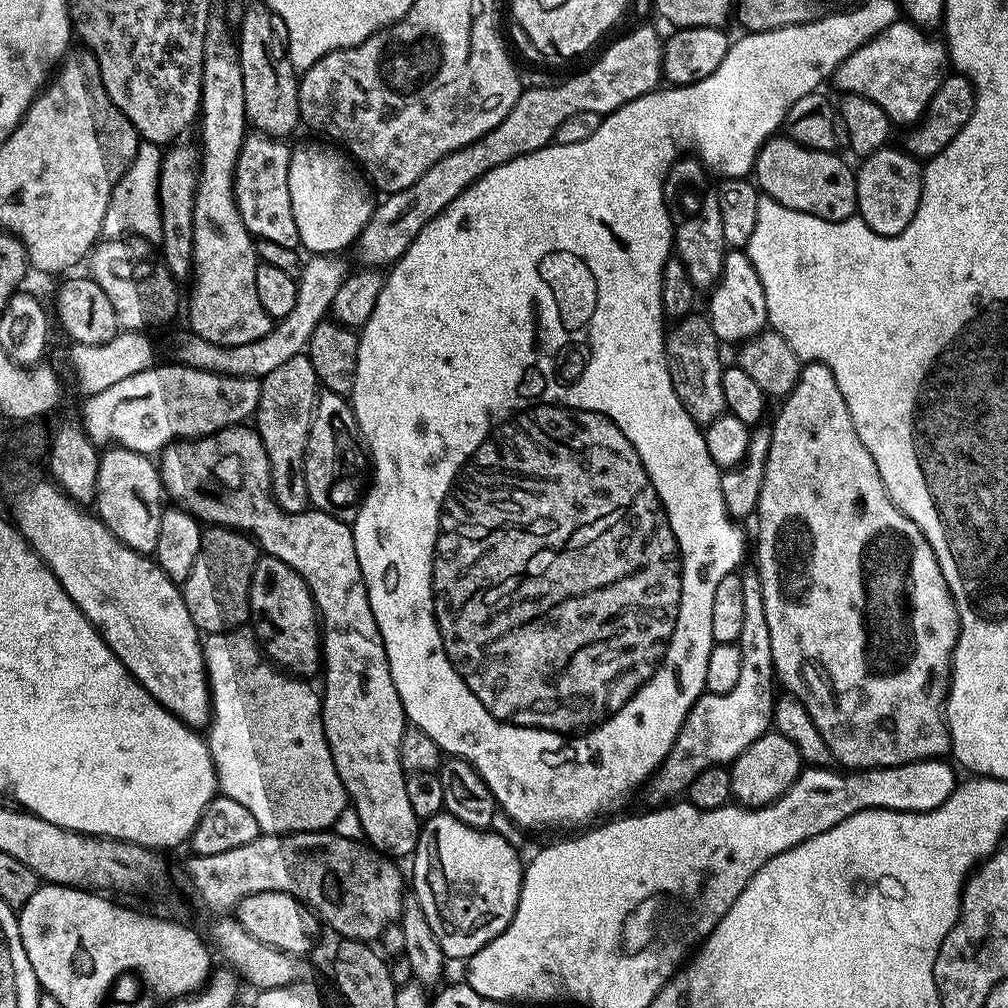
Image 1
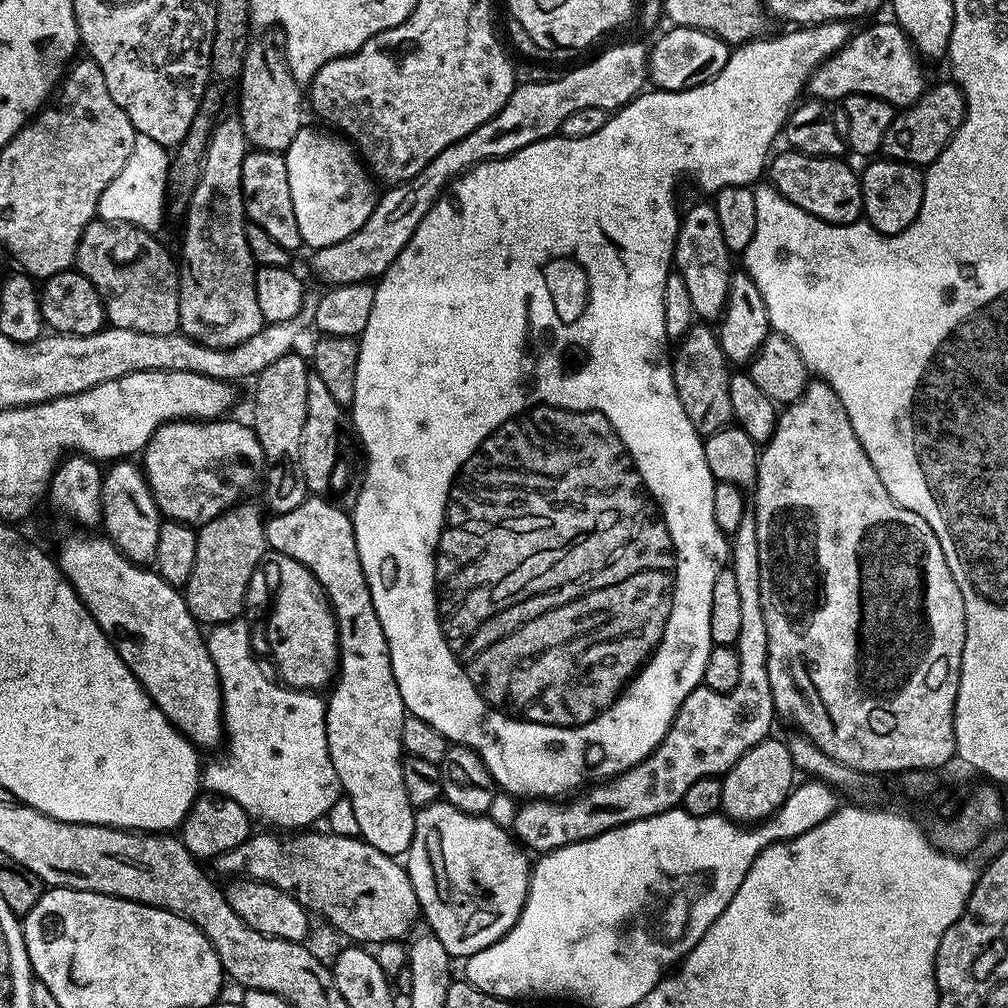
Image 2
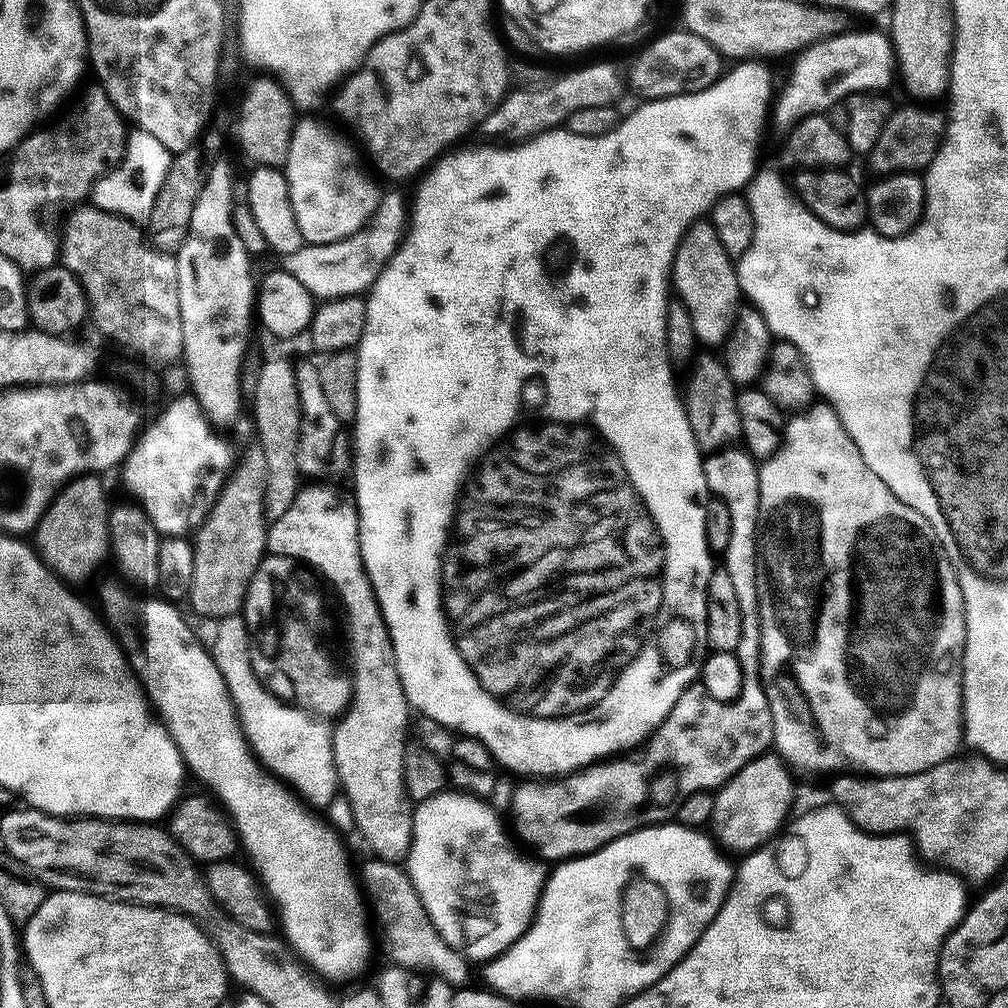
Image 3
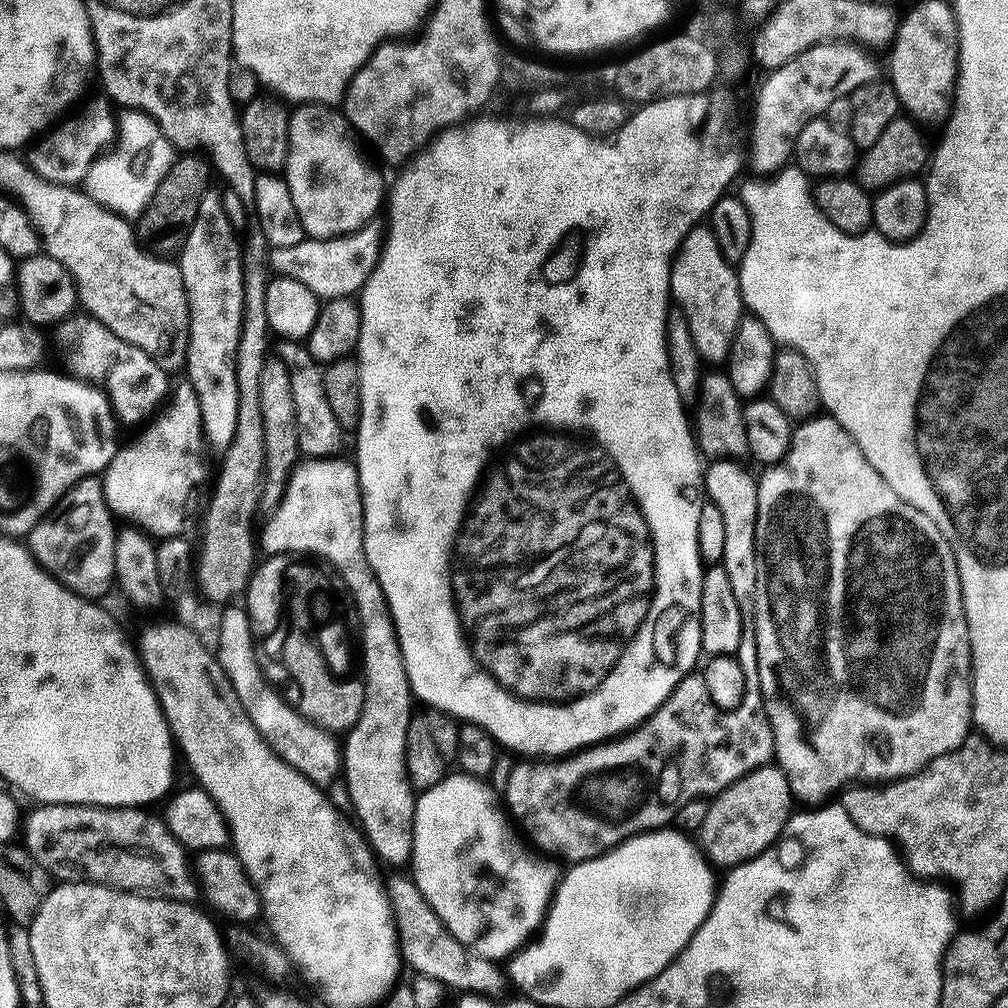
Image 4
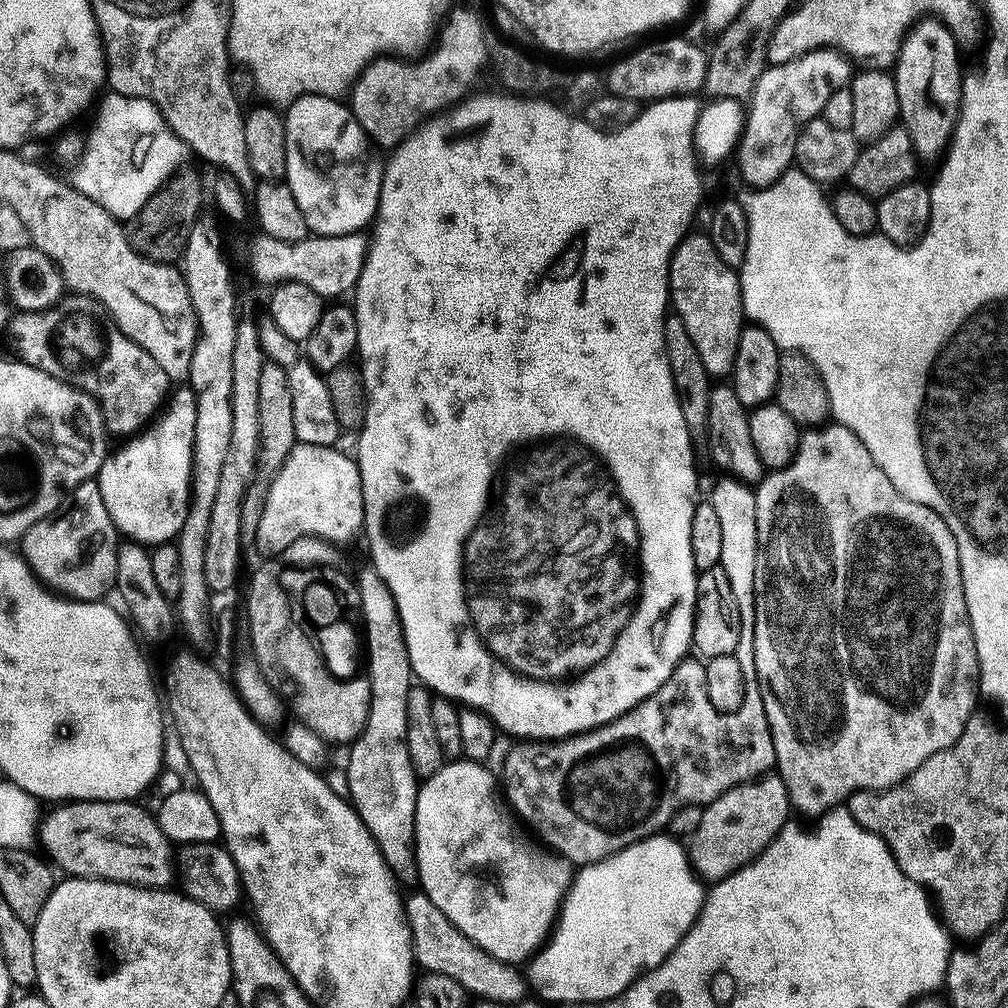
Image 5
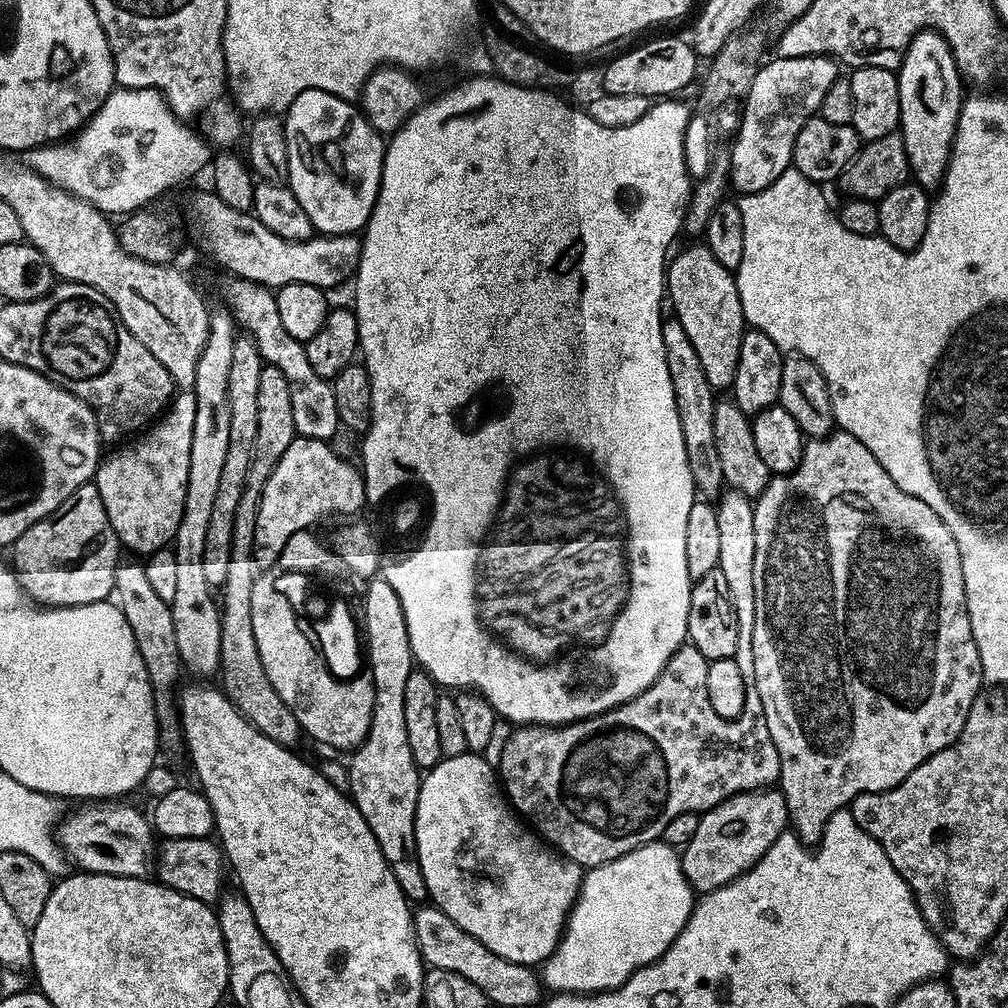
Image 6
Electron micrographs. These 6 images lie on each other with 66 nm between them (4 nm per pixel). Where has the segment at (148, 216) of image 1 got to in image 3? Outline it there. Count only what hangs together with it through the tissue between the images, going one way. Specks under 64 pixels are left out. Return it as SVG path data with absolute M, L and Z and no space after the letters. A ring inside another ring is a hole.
M139 130L129 131L124 154L120 163L92 185L90 200L104 212L115 212L117 216L131 218L140 222L148 217L154 206L154 198L158 198L158 190L162 190L162 182L166 178L166 170L170 170L173 153L166 150L154 138L154 134L146 134Z

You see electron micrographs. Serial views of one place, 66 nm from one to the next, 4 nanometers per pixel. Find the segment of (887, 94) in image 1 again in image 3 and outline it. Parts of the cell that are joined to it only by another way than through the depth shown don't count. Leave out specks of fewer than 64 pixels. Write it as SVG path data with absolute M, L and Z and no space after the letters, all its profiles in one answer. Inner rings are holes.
M847 30L841 31L839 34L835 36L828 37L827 40L817 41L815 44L812 44L811 47L803 49L795 57L796 65L792 68L792 74L788 78L788 82L784 86L784 90L779 91L778 97L774 102L774 120L777 120L778 123L784 127L784 130L791 129L792 125L796 124L798 121L804 119L806 116L814 116L817 114L827 113L829 110L827 108L832 108L836 103L847 101L848 97L853 96L855 92L878 92L883 93L884 88L888 88L892 84L892 76L894 80L894 73L897 71L898 65L896 62L896 54L892 47L892 41L890 39L889 33L887 31L884 32L847 32Z

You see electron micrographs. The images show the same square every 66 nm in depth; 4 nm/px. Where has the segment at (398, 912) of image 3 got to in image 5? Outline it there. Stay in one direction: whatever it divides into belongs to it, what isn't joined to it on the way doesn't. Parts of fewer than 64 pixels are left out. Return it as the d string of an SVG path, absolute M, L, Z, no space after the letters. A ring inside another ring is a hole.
M416 890L402 905L415 963L419 967L421 964L425 973L444 974L460 983L465 993L481 996L484 1000L493 1000L496 1004L514 1006L519 1000L525 999L526 980L521 969L519 972L516 969L519 967L483 952L473 940L466 938L452 925L450 918L446 918L446 914L442 914L442 910L438 910L438 906L434 906L434 902L430 902L423 891Z

